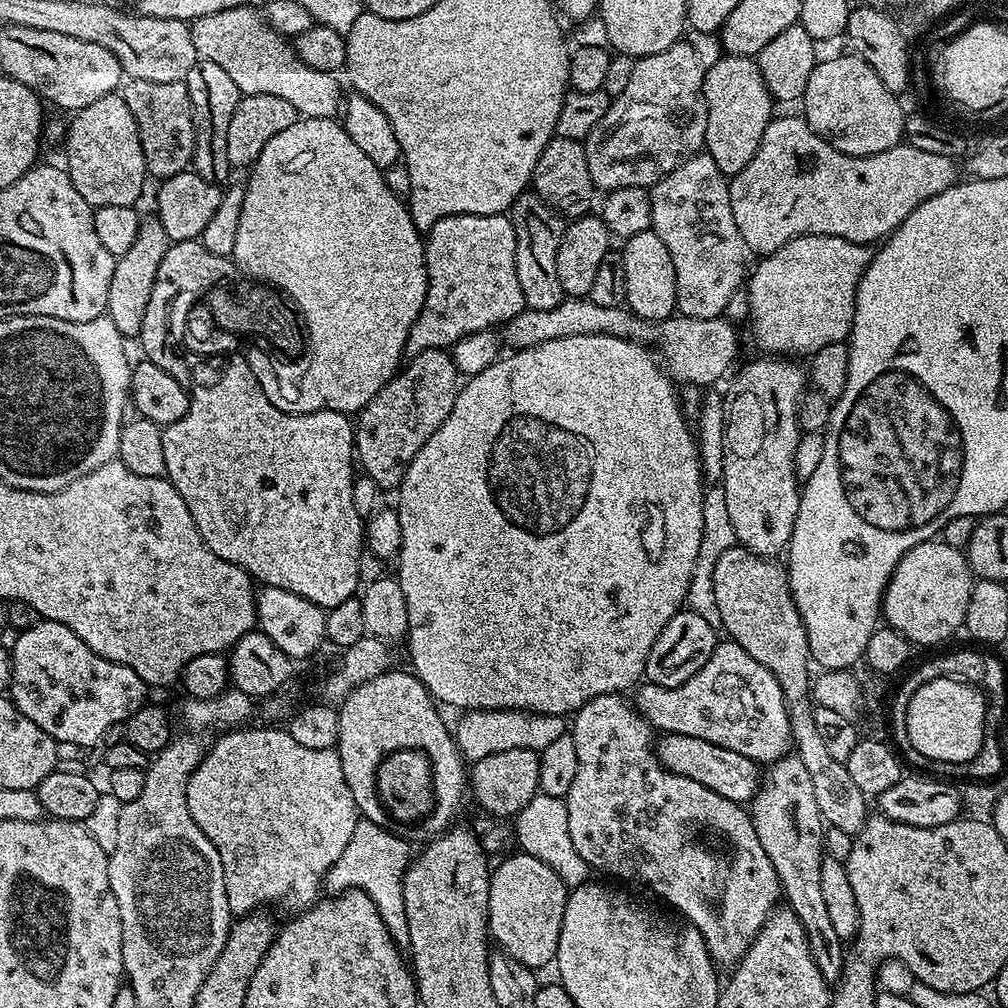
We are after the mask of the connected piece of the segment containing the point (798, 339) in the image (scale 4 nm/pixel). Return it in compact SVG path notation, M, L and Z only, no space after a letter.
M796 236L778 251L767 253L746 280L748 316L761 353L777 358L808 358L822 346L845 343L852 332L856 291L873 255L871 247L833 236Z

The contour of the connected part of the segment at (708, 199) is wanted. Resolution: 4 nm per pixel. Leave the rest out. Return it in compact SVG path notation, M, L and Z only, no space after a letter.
M697 154L689 156L673 172L667 172L657 184L651 185L652 226L650 230L658 234L658 238L662 238L662 242L666 245L666 250L670 250L670 262L674 262L676 275L676 312L681 316L723 317L726 302L730 302L732 295L741 291L745 283L746 249L742 234L738 234L738 226L734 223L734 210L730 210L729 183L729 177L724 176L722 170L718 170L714 158L706 154Z

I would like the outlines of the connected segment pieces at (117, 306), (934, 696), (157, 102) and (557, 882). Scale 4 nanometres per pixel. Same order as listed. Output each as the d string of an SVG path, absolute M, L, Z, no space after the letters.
M144 218L140 221L138 238L134 238L134 246L130 246L130 250L126 250L126 254L122 254L117 259L114 278L110 278L106 315L126 338L136 338L140 335L142 318L146 318L146 306L150 306L150 290L154 290L158 266L162 266L162 258L166 258L169 243L166 230L162 230L161 221Z
M950 676L934 678L914 691L906 706L906 733L915 750L926 758L961 764L970 762L984 745L988 701L975 683Z
M129 79L123 85L122 95L126 106L130 106L130 114L134 114L134 122L138 122L138 138L142 142L149 177L157 176L157 181L163 182L174 174L189 171L196 135L187 83Z
M508 854L499 862L501 864L497 868L495 865L491 869L492 881L490 882L490 902L488 903L488 930L491 939L495 943L497 940L500 943L497 945L506 954L510 954L510 958L518 958L518 962L522 962L522 966L533 970L538 969L546 962L556 958L558 938L562 930L562 914L566 914L569 885L564 884L562 878L558 878L558 874L554 874L554 870L550 870L550 866L546 866L546 862L533 856Z

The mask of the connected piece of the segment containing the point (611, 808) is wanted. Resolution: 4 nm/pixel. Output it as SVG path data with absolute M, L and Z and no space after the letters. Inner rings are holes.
M614 692L602 694L598 698L590 698L590 702L582 705L570 720L570 735L574 738L574 750L578 754L578 770L574 773L574 783L570 785L566 797L570 839L574 841L574 850L578 850L578 854L582 854L582 858L588 863L589 869L593 873L601 872L604 876L613 876L614 879L625 880L628 884L637 884L640 888L649 888L658 899L665 900L672 908L677 908L684 915L681 917L687 923L695 926L702 934L712 963L721 969L728 967L731 969L733 966L739 965L740 961L744 959L752 940L759 934L766 918L772 913L773 908L781 903L780 879L774 870L774 862L770 862L770 858L766 858L766 850L762 850L762 842L758 842L754 822L745 805L730 802L730 798L722 798L722 794L714 794L714 790L706 790L706 786L702 786L698 782L690 782L690 778L674 774L661 766L654 747L652 725L643 720L635 707L629 701L627 704L624 699L623 695ZM695 828L709 828L710 831L717 832L732 847L732 853L729 854L728 860L719 860L710 849L703 848L698 841L688 840L688 835Z

